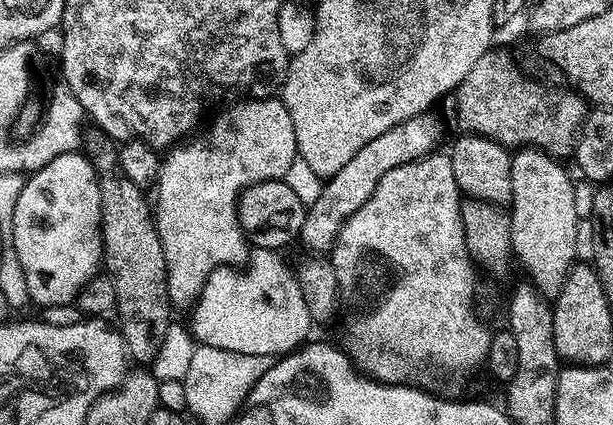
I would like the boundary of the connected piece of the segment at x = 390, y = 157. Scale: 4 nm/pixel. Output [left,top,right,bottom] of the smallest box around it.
[300,112,442,255]

